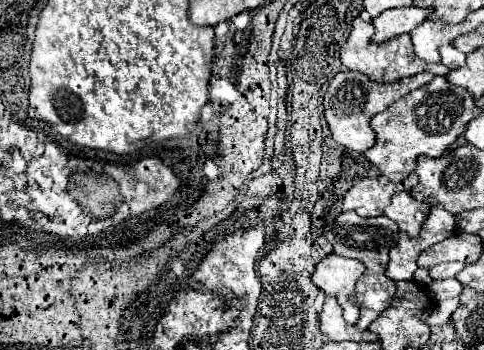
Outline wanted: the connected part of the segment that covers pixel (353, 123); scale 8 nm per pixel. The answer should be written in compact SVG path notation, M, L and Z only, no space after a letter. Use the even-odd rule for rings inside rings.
M343 70L343 72L335 74L335 78L331 80L331 84L329 84L327 92L325 92L325 98L323 98L325 120L329 124L329 130L331 130L333 140L337 144L353 150L353 152L367 152L375 144L375 132L369 126L371 118L375 114L383 112L395 100L399 100L405 94L409 94L411 90L417 90L417 88L429 84L433 78L435 78L435 74L421 72L417 76L409 76L409 78L403 78L399 82L393 82L393 84L379 84L379 82L369 80L361 72Z

